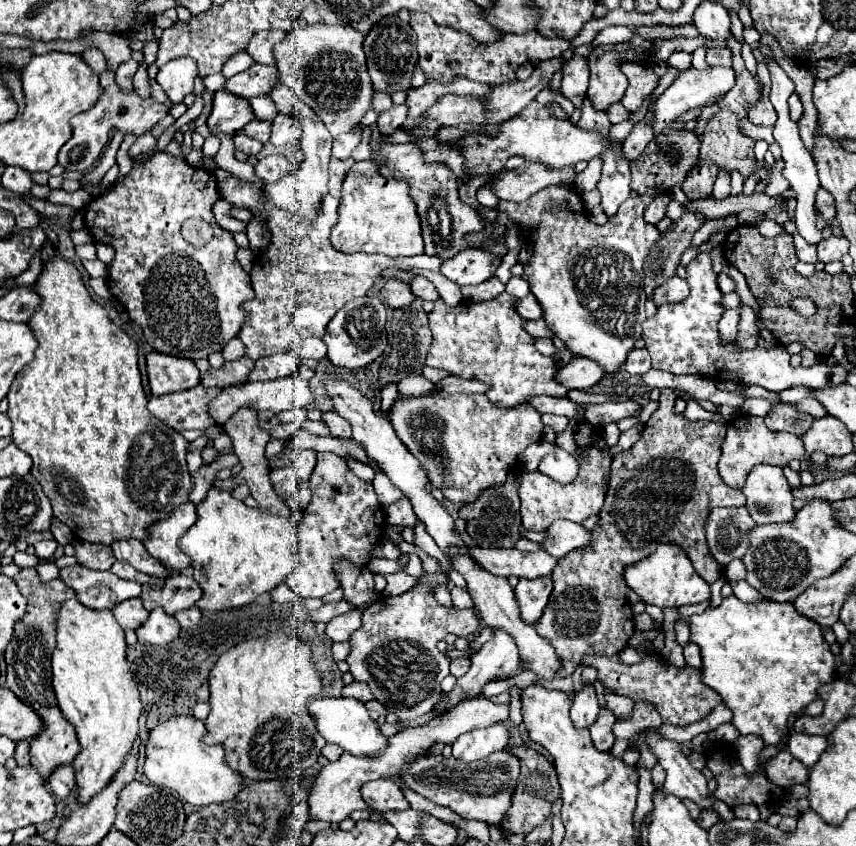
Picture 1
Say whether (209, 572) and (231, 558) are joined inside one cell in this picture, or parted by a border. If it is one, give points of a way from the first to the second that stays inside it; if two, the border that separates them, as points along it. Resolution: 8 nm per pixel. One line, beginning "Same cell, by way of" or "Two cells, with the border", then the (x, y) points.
Same cell, by way of (221, 565)

